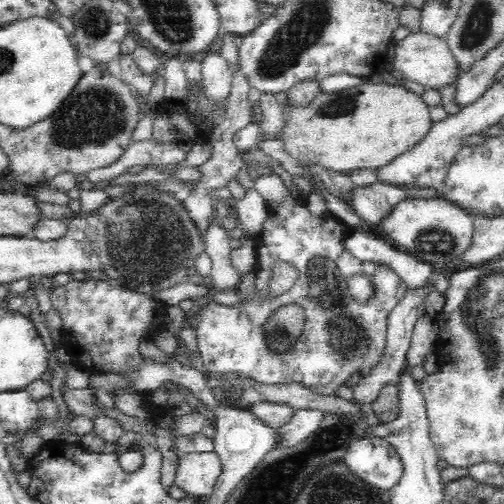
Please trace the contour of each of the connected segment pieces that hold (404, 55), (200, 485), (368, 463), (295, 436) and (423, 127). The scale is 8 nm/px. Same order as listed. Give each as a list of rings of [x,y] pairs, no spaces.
[[[421,30],[410,33],[395,43],[395,55],[391,63],[402,72],[404,80],[412,80],[425,89],[440,90],[454,86],[462,72],[460,62],[453,57],[446,39],[431,36]]]
[[[216,452],[182,454],[175,474],[175,483],[192,497],[212,492],[222,474],[222,461]]]
[[[369,435],[353,440],[340,464],[362,482],[380,490],[390,490],[402,474],[401,456],[396,447]]]
[[[311,408],[295,409],[292,418],[280,428],[281,436],[283,436],[280,446],[292,446],[308,438],[310,434],[318,430],[326,413],[328,412]]]
[[[366,81],[350,88],[321,91],[304,105],[296,105],[288,91],[274,94],[284,116],[278,138],[294,167],[350,174],[362,168],[389,166],[416,146],[432,126],[428,105],[401,84]]]

